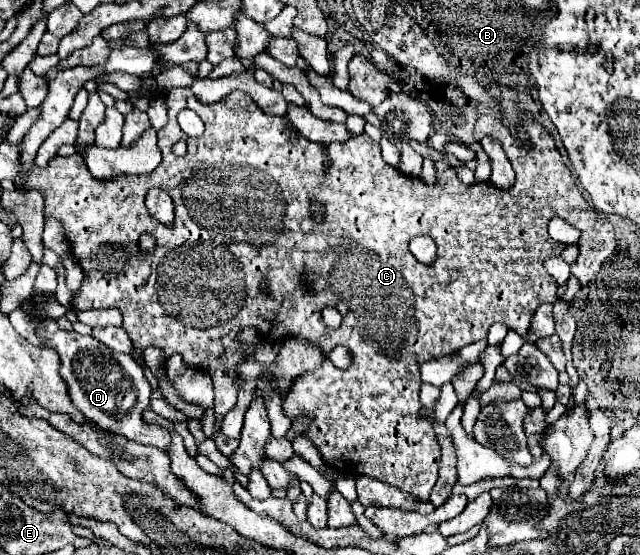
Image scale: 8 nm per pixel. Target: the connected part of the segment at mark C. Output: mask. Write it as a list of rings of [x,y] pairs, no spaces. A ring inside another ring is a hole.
[[[170,88],[168,92],[162,94],[164,100],[166,100],[166,108],[168,108],[168,124],[158,130],[158,144],[160,144],[160,150],[164,154],[162,158],[162,164],[158,166],[154,171],[142,175],[122,175],[112,178],[112,180],[98,180],[94,176],[90,176],[86,164],[82,164],[82,156],[76,152],[72,156],[54,156],[48,164],[48,168],[42,168],[42,170],[36,170],[28,176],[26,180],[26,188],[36,188],[40,186],[42,192],[46,192],[46,216],[54,216],[58,220],[62,220],[64,228],[66,228],[66,238],[72,246],[72,254],[76,258],[76,262],[82,266],[84,270],[84,282],[82,282],[82,288],[80,292],[76,294],[74,302],[76,302],[76,308],[78,310],[92,310],[92,308],[118,308],[122,312],[122,328],[128,332],[130,340],[132,340],[132,348],[140,348],[140,350],[146,350],[148,346],[156,346],[164,352],[164,360],[172,354],[180,354],[184,358],[186,364],[190,366],[200,366],[200,368],[208,368],[208,374],[212,376],[214,380],[214,392],[216,392],[216,402],[214,402],[214,412],[216,412],[216,422],[220,424],[222,422],[222,416],[236,404],[236,378],[228,378],[228,376],[234,376],[234,370],[228,372],[228,362],[240,362],[242,358],[242,348],[238,346],[238,342],[234,340],[236,334],[246,328],[246,326],[256,326],[260,334],[264,334],[264,338],[268,340],[280,340],[284,338],[286,334],[288,336],[296,336],[296,338],[306,338],[314,344],[318,344],[324,352],[324,356],[328,356],[328,352],[332,352],[332,348],[336,346],[346,346],[352,354],[352,364],[350,368],[346,370],[340,370],[336,368],[330,360],[324,362],[318,370],[314,372],[308,372],[304,376],[298,376],[294,380],[294,386],[292,390],[286,394],[284,398],[284,412],[290,420],[296,420],[300,416],[308,416],[312,422],[310,426],[304,430],[304,436],[314,440],[312,444],[318,448],[318,452],[322,454],[322,460],[332,466],[338,474],[344,474],[344,476],[350,476],[350,478],[358,478],[358,476],[364,476],[368,474],[370,478],[376,478],[380,482],[386,482],[394,488],[400,488],[402,492],[408,492],[412,496],[416,496],[418,500],[426,502],[428,496],[430,496],[430,490],[434,488],[436,484],[436,478],[438,478],[438,462],[440,462],[440,446],[438,446],[438,440],[436,440],[436,434],[434,434],[434,428],[428,420],[424,420],[420,416],[420,366],[426,362],[426,360],[432,360],[432,358],[438,358],[438,356],[444,356],[444,354],[452,354],[454,350],[460,350],[476,340],[486,340],[488,336],[488,328],[494,324],[494,322],[504,322],[508,328],[514,328],[520,336],[526,338],[528,334],[528,328],[530,328],[530,320],[536,312],[536,308],[542,304],[542,302],[556,302],[556,282],[552,276],[548,276],[548,272],[544,270],[544,260],[548,256],[558,256],[562,250],[564,250],[564,244],[560,242],[554,242],[550,236],[548,236],[548,220],[552,216],[562,216],[566,222],[570,222],[572,226],[578,226],[582,230],[582,236],[579,239],[579,250],[580,254],[574,264],[570,265],[571,274],[576,276],[580,280],[582,286],[586,286],[594,274],[598,274],[602,262],[612,256],[614,248],[616,248],[616,238],[614,238],[614,226],[610,224],[610,220],[606,216],[602,216],[592,204],[588,204],[588,200],[582,196],[582,192],[578,190],[578,184],[572,176],[572,172],[566,168],[566,164],[562,162],[562,156],[554,144],[554,138],[548,134],[548,130],[536,122],[532,116],[524,114],[518,118],[518,124],[524,128],[528,140],[518,140],[510,134],[510,128],[500,120],[500,116],[496,114],[480,114],[478,120],[476,120],[476,126],[474,126],[474,136],[478,140],[482,140],[484,136],[496,136],[502,147],[506,152],[510,163],[512,164],[516,173],[516,181],[512,188],[508,190],[500,190],[496,188],[494,184],[470,184],[466,186],[458,176],[456,176],[456,168],[452,164],[438,164],[438,180],[436,184],[424,184],[422,180],[418,178],[412,178],[412,176],[406,176],[398,170],[394,170],[392,166],[388,166],[384,160],[382,160],[382,154],[380,154],[380,144],[372,142],[368,134],[358,134],[354,138],[350,138],[348,142],[344,144],[328,144],[326,146],[326,154],[322,150],[322,144],[320,142],[310,142],[306,140],[304,136],[298,136],[298,144],[292,144],[292,138],[288,136],[286,132],[286,124],[284,124],[284,118],[282,116],[272,116],[272,114],[264,114],[256,104],[254,100],[250,100],[250,96],[246,96],[244,92],[232,92],[228,96],[224,96],[220,102],[214,102],[214,104],[202,104],[198,98],[192,92],[190,88]],[[184,108],[192,108],[194,112],[200,114],[206,130],[200,138],[190,138],[186,136],[178,122],[176,122],[176,114]],[[178,140],[186,140],[188,144],[188,152],[186,156],[174,156],[172,154],[172,146],[178,142]],[[150,188],[162,188],[164,192],[168,192],[168,196],[174,200],[174,206],[176,206],[176,220],[172,226],[164,226],[160,222],[156,222],[152,216],[148,216],[146,212],[146,206],[144,206],[144,198],[148,194]],[[314,198],[314,200],[320,200],[320,202],[326,202],[326,220],[322,224],[316,224],[310,216],[308,216],[308,200]],[[142,234],[150,234],[154,236],[158,242],[154,246],[154,252],[142,252],[140,246],[138,246],[138,238]],[[414,236],[432,236],[436,240],[436,246],[438,246],[438,258],[432,266],[424,266],[422,262],[418,262],[410,250],[408,250],[408,240],[414,238]],[[354,248],[364,248],[368,252],[374,252],[374,256],[350,256],[350,250]],[[260,284],[268,284],[268,294],[262,294],[258,290]],[[324,306],[336,306],[340,310],[340,314],[344,316],[342,318],[342,324],[340,328],[332,330],[324,324],[322,320],[322,308]]]

